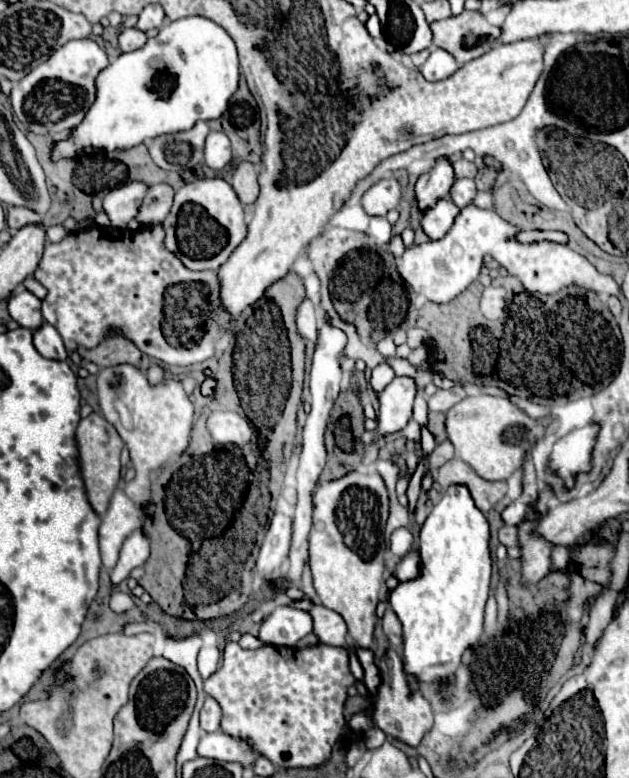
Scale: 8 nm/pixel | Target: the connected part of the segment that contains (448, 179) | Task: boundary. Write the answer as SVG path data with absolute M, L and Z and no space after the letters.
M447 158L437 160L435 166L427 174L421 174L417 184L415 184L415 194L417 194L417 200L419 200L419 210L427 210L439 198L447 196L451 186L453 186L453 182L455 182L455 178L453 178L451 162Z

